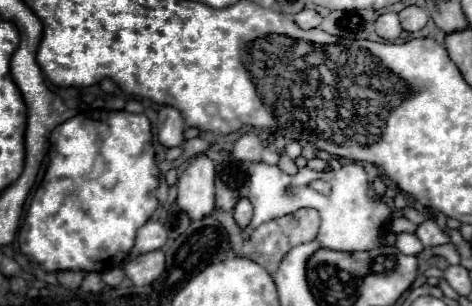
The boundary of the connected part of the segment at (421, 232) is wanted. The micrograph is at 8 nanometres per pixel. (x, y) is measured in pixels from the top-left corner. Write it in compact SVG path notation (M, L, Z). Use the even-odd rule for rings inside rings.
M428 219L428 221L424 221L422 225L418 225L416 235L420 237L420 241L422 241L426 247L430 247L430 245L444 245L444 243L450 241L450 237L444 235L444 231L436 225L434 219Z

